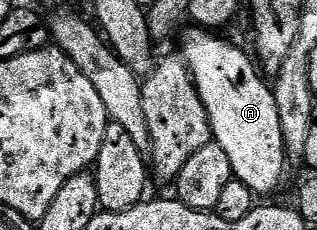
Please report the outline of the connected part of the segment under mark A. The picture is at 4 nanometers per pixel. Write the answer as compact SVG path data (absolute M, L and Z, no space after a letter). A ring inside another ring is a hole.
M204 31L188 45L186 60L192 71L192 78L196 83L196 90L200 92L202 103L208 112L208 119L212 123L212 136L215 144L226 151L226 159L230 159L230 167L235 180L246 183L253 194L272 193L284 181L284 153L286 146L282 133L282 123L278 115L275 92L256 74L252 61L236 45L228 41L219 41L219 36Z

